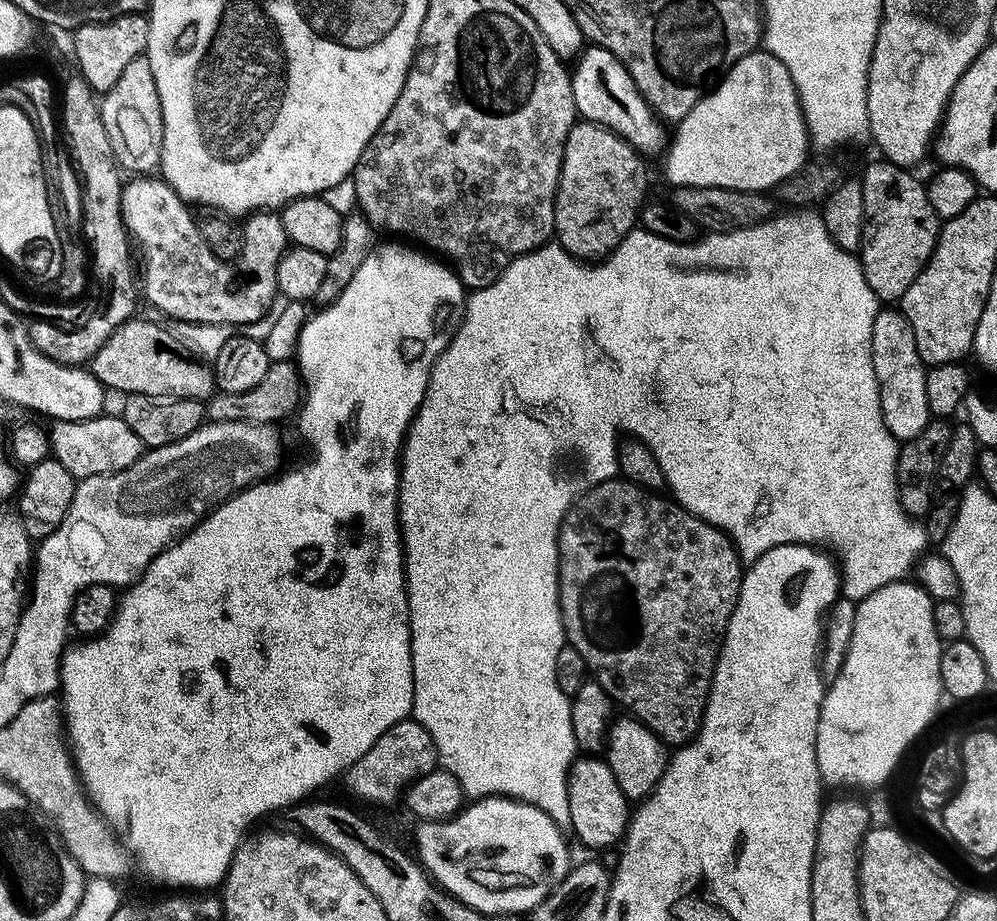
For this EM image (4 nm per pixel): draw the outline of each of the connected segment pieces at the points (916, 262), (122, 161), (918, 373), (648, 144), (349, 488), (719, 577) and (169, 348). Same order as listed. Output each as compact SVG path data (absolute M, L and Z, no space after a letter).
M876 158L873 164L864 168L864 176L859 177L864 199L864 242L858 252L860 265L864 268L866 282L870 282L870 290L874 290L877 301L898 302L910 290L910 282L918 278L918 274L928 265L928 260L934 254L936 243L940 237L942 223L938 214L934 214L934 206L930 206L928 189L912 176L909 169L900 168L889 160Z
M147 55L134 58L118 82L100 100L102 122L110 138L110 146L116 155L116 162L128 174L152 174L160 167L164 123L162 106L158 102L158 86L154 86L154 70L150 70Z
M884 306L874 318L872 335L872 357L874 374L878 378L880 405L886 426L898 442L905 442L922 433L923 428L933 419L926 402L926 374L928 368L918 354L918 342L914 342L914 330L906 322L904 313L896 306Z
M595 46L585 47L575 64L576 69L573 67L570 75L577 113L585 121L602 124L630 142L630 146L634 146L641 156L659 157L670 143L669 133L664 133L665 125L642 98L638 86L634 86L634 78L630 78L626 66L622 66L622 62L618 62L610 50Z
M404 242L392 243L396 244L377 243L372 251L366 254L362 266L358 266L354 278L350 278L346 290L342 290L342 294L337 296L332 303L323 305L316 310L320 312L314 313L300 328L300 337L296 340L294 364L298 369L302 385L302 399L298 405L298 411L295 413L294 421L296 420L296 428L300 431L301 438L308 443L308 448L312 451L312 461L309 464L300 464L297 468L290 469L289 472L282 473L283 471L281 471L275 478L251 484L249 488L242 489L229 500L213 508L191 532L181 536L176 543L169 544L164 551L159 552L152 559L150 566L140 575L139 580L119 597L116 612L108 623L106 631L101 632L99 636L81 639L79 641L81 644L73 643L65 648L64 656L60 659L58 692L62 697L66 739L70 745L80 782L83 784L85 792L88 793L88 799L92 801L92 805L112 827L113 832L119 836L121 844L128 849L129 857L134 858L135 867L136 864L140 867L140 872L146 879L153 880L156 884L164 883L168 887L165 889L212 890L215 889L212 888L215 884L216 887L223 885L224 877L228 875L228 868L232 865L232 857L236 855L237 848L245 839L244 831L255 820L260 820L263 816L270 815L271 812L280 812L283 808L291 809L293 806L307 801L313 794L319 793L316 791L323 784L330 783L335 776L336 779L343 777L348 768L354 766L354 762L358 762L358 758L362 758L362 754L366 754L366 750L370 750L370 746L385 739L388 736L387 732L391 733L398 722L409 719L412 710L412 695L414 694L414 678L412 677L412 631L408 625L408 585L404 583L404 541L400 534L400 458L408 427L412 424L412 419L420 409L420 403L426 394L426 386L434 362L444 353L464 318L466 289L462 281L457 278L455 271L447 263L437 259L435 255Z
M613 478L610 480L601 480L591 485L592 489L585 494L584 497L577 499L572 505L572 509L564 515L564 521L560 523L560 537L558 538L558 554L560 555L560 617L564 623L564 635L567 643L574 650L578 650L578 654L582 654L582 658L586 662L589 673L594 674L594 679L600 683L606 690L606 694L617 705L620 704L625 713L641 720L644 725L654 734L658 734L658 738L664 741L669 746L683 746L689 740L693 740L696 733L700 730L700 723L704 721L704 711L706 710L706 702L708 695L712 689L712 675L716 669L716 659L720 657L720 646L724 642L724 635L728 629L728 623L732 617L732 611L736 608L736 603L740 597L740 584L744 581L745 569L742 567L740 553L736 551L735 544L732 543L731 538L720 531L713 524L708 524L701 516L696 516L693 512L687 512L685 508L681 508L679 503L673 502L671 499L663 500L663 495L655 492L648 492L645 488L639 488L637 484L631 484L629 480L623 478Z
M139 318L127 320L125 324L118 326L118 330L114 330L114 334L110 334L110 338L106 338L102 350L98 350L98 354L91 358L90 371L98 377L105 389L112 391L113 388L114 391L120 392L119 394L142 394L204 402L217 391L213 369L205 361L193 355L181 340L174 338L174 334L170 334L170 330L166 330L163 323L151 324L150 321Z

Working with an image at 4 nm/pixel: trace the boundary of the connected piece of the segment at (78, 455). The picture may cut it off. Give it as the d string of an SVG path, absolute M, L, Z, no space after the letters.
M101 414L93 420L58 420L51 425L51 459L62 462L77 481L128 469L145 451L141 439L126 425L122 416L108 415Z

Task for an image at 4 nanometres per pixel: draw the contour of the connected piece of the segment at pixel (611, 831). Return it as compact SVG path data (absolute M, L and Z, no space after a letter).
M584 754L573 760L568 772L571 831L588 848L616 848L628 831L630 801L622 794L614 773L603 758Z

